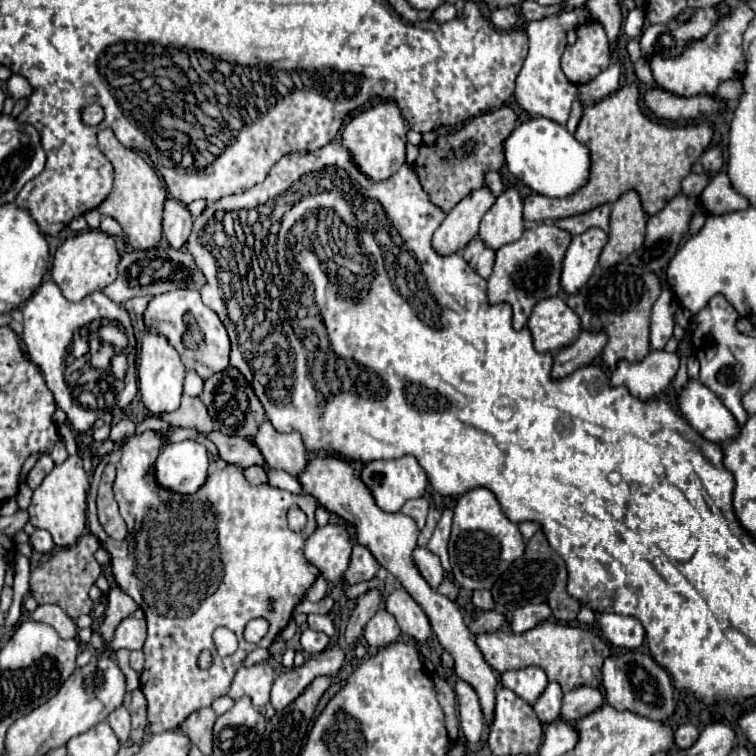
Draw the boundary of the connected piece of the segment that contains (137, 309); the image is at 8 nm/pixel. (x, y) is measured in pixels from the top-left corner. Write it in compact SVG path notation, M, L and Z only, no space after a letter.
M146 295L146 297L136 297L136 299L126 301L126 303L124 303L124 307L128 309L128 313L132 313L132 311L134 311L134 313L140 317L140 315L146 311L146 305L148 305L148 301L150 301L150 299L152 299L152 297L148 297L148 295Z

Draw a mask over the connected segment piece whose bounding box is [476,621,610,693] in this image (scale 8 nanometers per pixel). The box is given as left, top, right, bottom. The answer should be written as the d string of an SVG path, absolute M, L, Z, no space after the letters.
M544 621L530 631L512 633L512 631L496 631L496 633L478 633L476 645L480 647L484 659L498 669L500 673L510 669L520 669L528 665L538 665L546 671L550 681L556 681L562 691L570 691L576 687L600 687L600 667L604 663L604 651L610 651L606 641L596 637L592 631L582 627L566 627L560 623Z

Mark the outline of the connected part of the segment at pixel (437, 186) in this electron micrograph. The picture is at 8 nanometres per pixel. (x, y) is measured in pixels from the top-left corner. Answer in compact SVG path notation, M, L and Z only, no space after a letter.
M500 107L492 113L474 117L470 123L462 125L454 133L444 133L434 145L420 145L420 157L414 163L416 175L422 187L428 191L432 203L436 203L444 213L448 213L468 191L484 187L486 171L500 171L504 165L502 143L516 127L516 113L510 107Z

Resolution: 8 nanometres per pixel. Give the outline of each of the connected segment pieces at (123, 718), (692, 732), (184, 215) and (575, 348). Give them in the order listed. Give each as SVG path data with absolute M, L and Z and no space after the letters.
M120 705L118 709L114 709L110 715L108 715L108 725L112 727L112 731L116 733L116 737L126 743L128 737L130 737L130 715L126 711L124 705Z
M686 723L686 725L680 725L674 733L674 739L676 739L676 747L678 749L684 749L684 747L690 747L696 739L698 739L698 729L692 725L692 723Z
M166 199L164 203L164 237L172 249L180 249L192 231L192 215L184 203Z
M582 331L580 337L560 349L558 353L554 353L554 369L552 369L552 377L560 379L564 375L570 375L572 371L576 371L578 367L584 367L588 363L592 363L596 357L600 357L604 345L606 345L606 333L590 333L590 331Z

